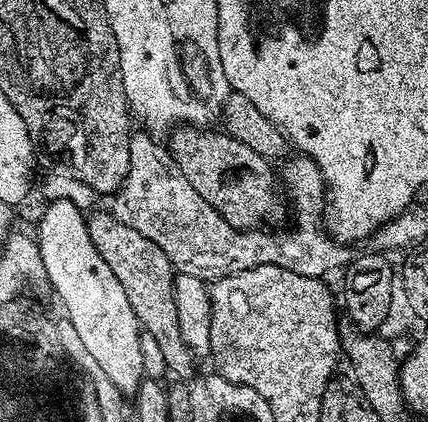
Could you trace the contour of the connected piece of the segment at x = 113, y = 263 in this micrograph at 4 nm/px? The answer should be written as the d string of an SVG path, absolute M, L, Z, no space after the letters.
M112 211L88 213L89 233L91 242L95 242L95 250L103 257L103 262L111 269L111 274L123 286L123 294L127 294L127 302L131 302L131 310L135 310L135 318L141 324L142 333L153 339L161 360L169 372L177 375L181 382L189 382L194 379L193 363L195 357L193 351L183 342L183 334L179 330L179 310L175 306L175 294L173 293L173 278L175 269L172 262L151 242L151 238L143 238L139 230L131 230L131 226L123 226L119 218L113 216Z

